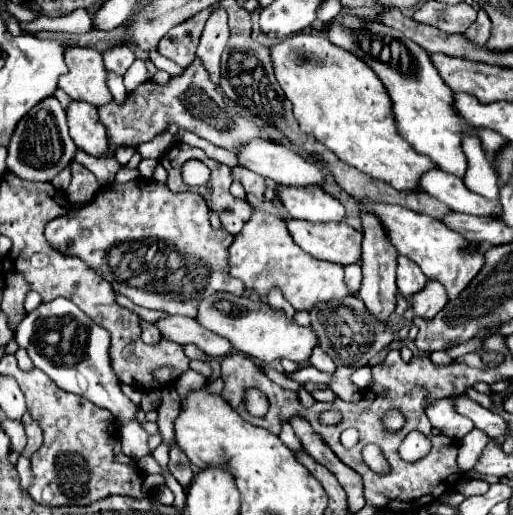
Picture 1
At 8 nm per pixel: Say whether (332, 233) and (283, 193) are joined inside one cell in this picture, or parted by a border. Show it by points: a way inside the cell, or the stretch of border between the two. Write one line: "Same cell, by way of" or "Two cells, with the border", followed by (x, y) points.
Two cells, with the border (286, 218), (304, 219), (317, 223), (340, 223), (341, 221), (343, 221)

